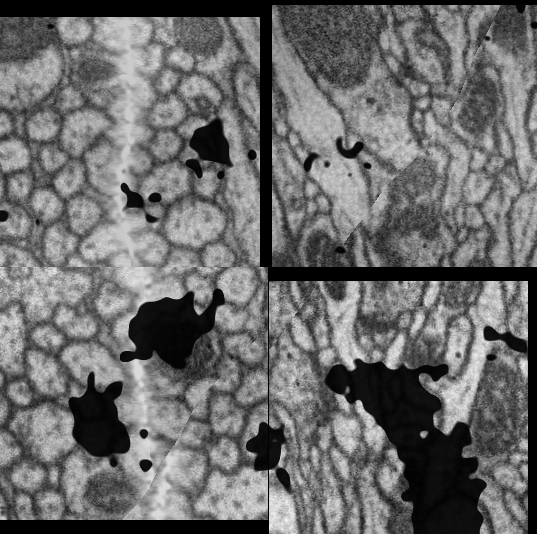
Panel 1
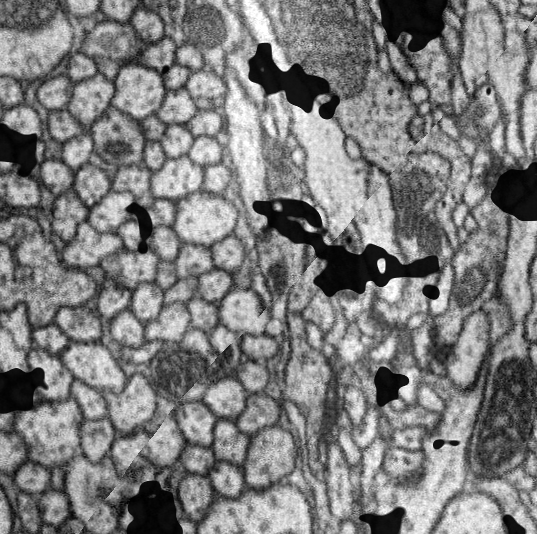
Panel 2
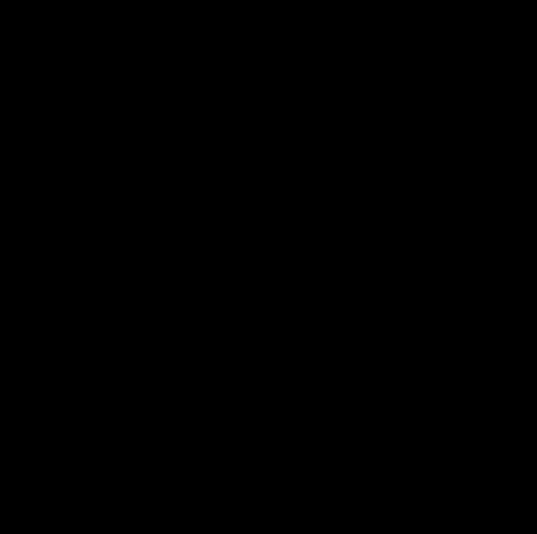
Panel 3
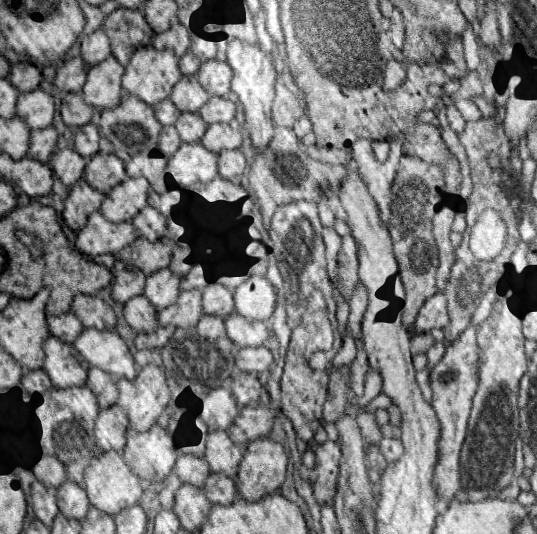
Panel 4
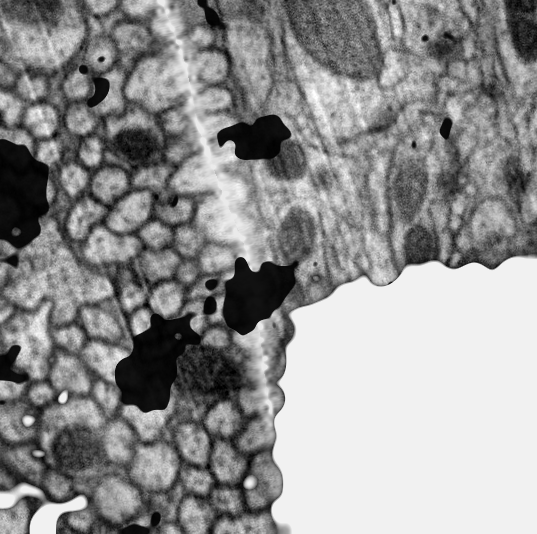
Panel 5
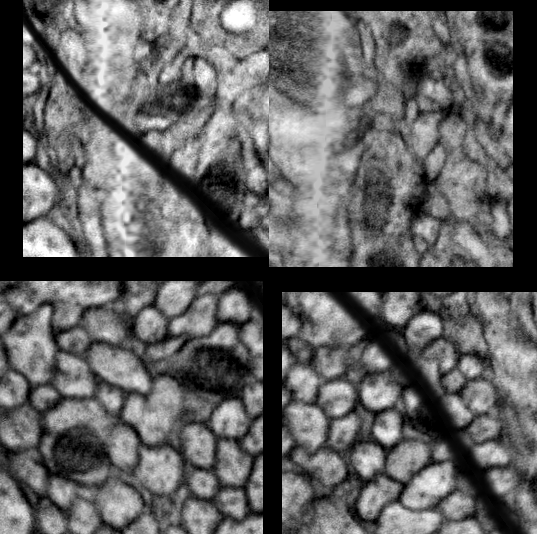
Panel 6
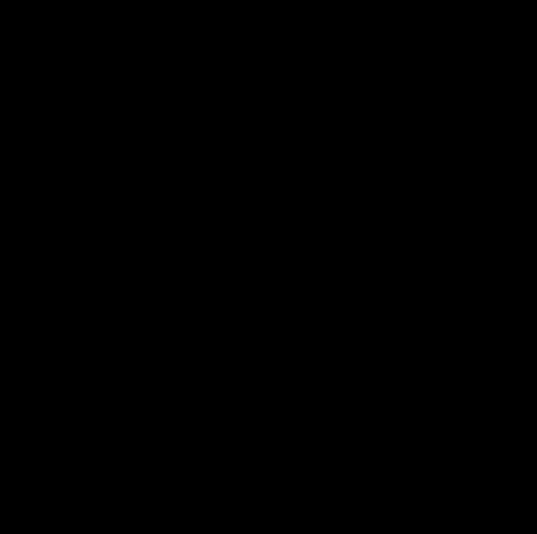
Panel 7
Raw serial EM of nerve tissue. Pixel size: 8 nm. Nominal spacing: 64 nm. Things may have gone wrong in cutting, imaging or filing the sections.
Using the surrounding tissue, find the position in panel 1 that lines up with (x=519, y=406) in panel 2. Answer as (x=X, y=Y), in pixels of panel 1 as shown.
(x=509, y=406)

